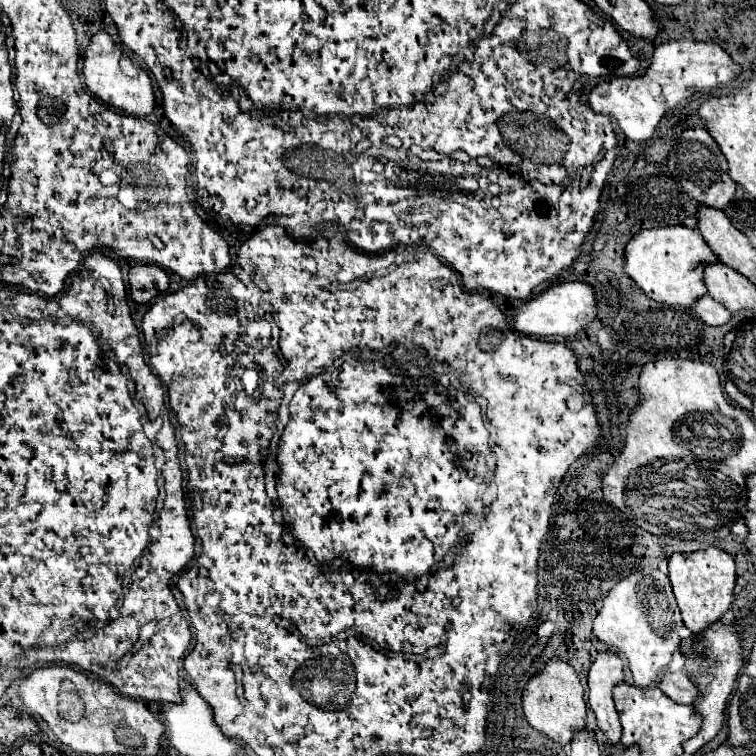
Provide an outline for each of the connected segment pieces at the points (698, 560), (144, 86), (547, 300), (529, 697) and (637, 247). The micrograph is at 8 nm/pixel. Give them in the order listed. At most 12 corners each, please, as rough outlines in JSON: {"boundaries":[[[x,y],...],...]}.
{"boundaries":[[[715,546],[669,558],[693,634],[731,608],[733,558]],[[107,32],[83,56],[87,88],[107,106],[147,116],[149,74]],[[565,282],[517,308],[527,336],[577,336],[599,314],[587,282]],[[561,658],[523,692],[527,722],[559,746],[587,726],[585,690]],[[641,230],[625,272],[649,298],[689,308],[719,264],[699,230]]]}

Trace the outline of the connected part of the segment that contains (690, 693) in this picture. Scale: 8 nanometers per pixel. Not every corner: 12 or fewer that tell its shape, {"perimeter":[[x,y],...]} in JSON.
{"perimeter":[[665,672],[659,688],[679,704],[693,704],[699,688],[685,672]]}

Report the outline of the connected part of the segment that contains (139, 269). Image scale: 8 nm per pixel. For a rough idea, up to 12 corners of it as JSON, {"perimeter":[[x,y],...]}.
{"perimeter":[[157,264],[129,270],[131,298],[139,304],[169,288],[167,272]]}

